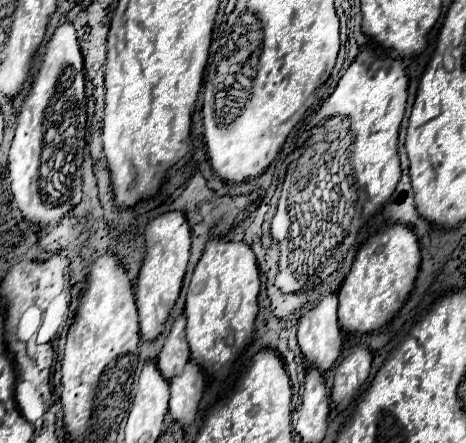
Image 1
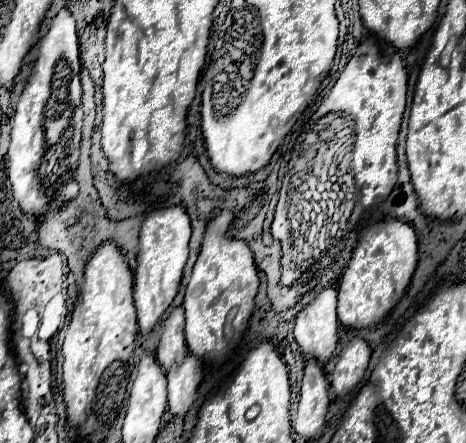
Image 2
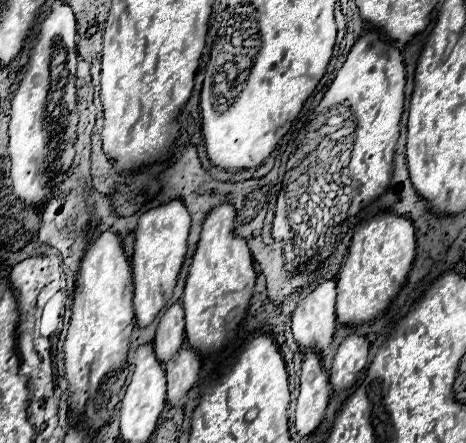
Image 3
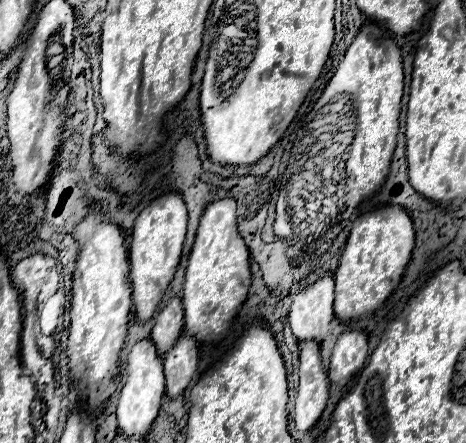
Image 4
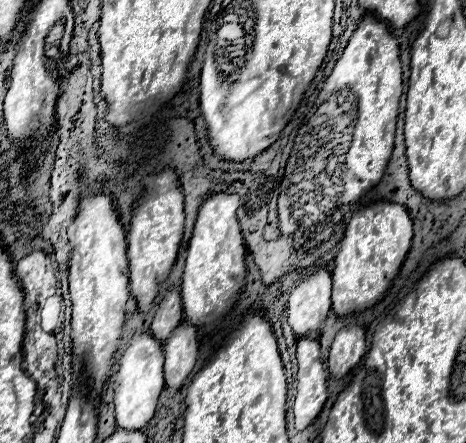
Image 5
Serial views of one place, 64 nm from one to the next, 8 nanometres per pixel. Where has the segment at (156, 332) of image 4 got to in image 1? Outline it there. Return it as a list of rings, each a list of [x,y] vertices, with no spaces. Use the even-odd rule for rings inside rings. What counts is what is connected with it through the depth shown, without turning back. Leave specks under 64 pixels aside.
[[[178,316],[172,322],[172,328],[166,336],[166,342],[158,354],[158,368],[162,370],[164,378],[170,378],[174,374],[178,374],[178,370],[182,370],[182,366],[190,360],[190,350],[188,350],[188,342],[186,342],[186,318]]]

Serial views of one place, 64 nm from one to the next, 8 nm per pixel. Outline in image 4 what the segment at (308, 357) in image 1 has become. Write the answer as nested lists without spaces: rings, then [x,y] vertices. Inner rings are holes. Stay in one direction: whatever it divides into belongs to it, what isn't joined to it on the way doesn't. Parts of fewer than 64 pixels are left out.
[[[322,276],[314,284],[292,296],[292,306],[288,312],[288,324],[298,340],[314,338],[322,342],[322,338],[330,332],[330,322],[334,318],[332,312],[334,300],[334,278]]]

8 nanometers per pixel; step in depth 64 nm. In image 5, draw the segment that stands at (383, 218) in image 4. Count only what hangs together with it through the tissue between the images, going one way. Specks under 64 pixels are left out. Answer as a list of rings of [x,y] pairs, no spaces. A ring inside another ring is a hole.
[[[376,202],[352,214],[332,270],[332,310],[338,316],[364,312],[392,286],[412,242],[412,220],[404,206]]]

